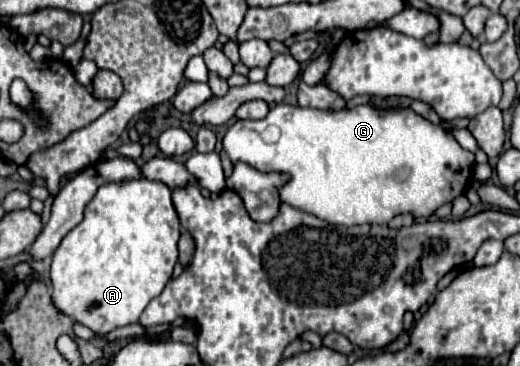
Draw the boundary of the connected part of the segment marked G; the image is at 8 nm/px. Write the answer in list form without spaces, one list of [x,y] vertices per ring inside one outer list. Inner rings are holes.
[[[278,103],[276,107],[270,109],[270,113],[264,117],[264,119],[258,119],[258,121],[242,121],[238,119],[230,129],[228,133],[224,135],[222,139],[222,149],[224,153],[228,155],[228,159],[232,163],[248,163],[252,165],[254,169],[258,171],[284,171],[290,175],[290,181],[282,187],[280,191],[280,197],[284,203],[290,203],[292,207],[296,209],[302,209],[306,213],[312,213],[328,223],[334,223],[334,225],[362,225],[362,223],[388,223],[390,219],[394,219],[396,215],[402,215],[402,213],[412,213],[416,215],[418,219],[426,219],[430,215],[434,215],[434,211],[456,199],[458,195],[462,195],[472,179],[472,169],[474,169],[474,155],[466,149],[462,149],[458,145],[458,141],[454,139],[452,133],[444,131],[442,127],[438,125],[432,125],[430,121],[426,121],[424,117],[416,115],[412,109],[400,109],[400,111],[376,111],[372,109],[370,105],[358,105],[354,109],[342,109],[342,111],[320,111],[320,109],[304,109],[304,107],[292,107],[292,105],[284,105],[284,103]]]

